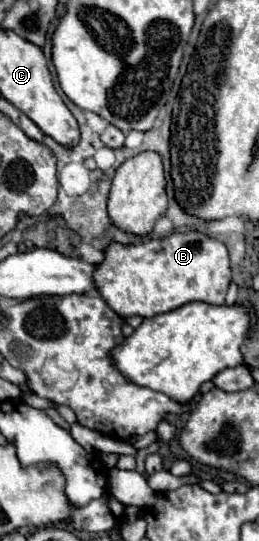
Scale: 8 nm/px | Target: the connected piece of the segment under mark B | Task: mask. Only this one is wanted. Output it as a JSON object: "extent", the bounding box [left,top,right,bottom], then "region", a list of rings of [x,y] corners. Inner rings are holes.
{"extent":[94,231,232,317],"region":[[[186,231],[168,237],[152,237],[142,243],[110,243],[104,259],[94,267],[94,283],[102,299],[120,317],[154,317],[178,309],[190,301],[222,305],[232,281],[228,247],[202,233]]]}

